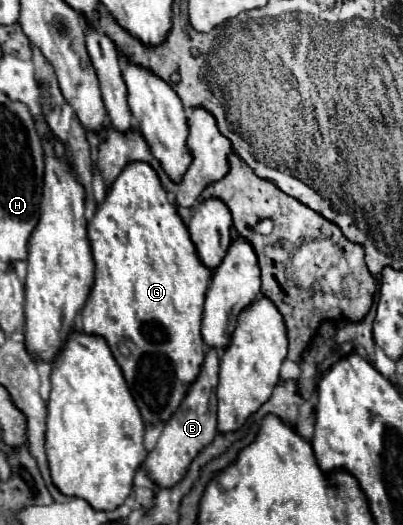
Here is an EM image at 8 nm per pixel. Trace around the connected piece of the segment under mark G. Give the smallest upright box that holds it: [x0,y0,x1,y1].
[80,161,210,423]

